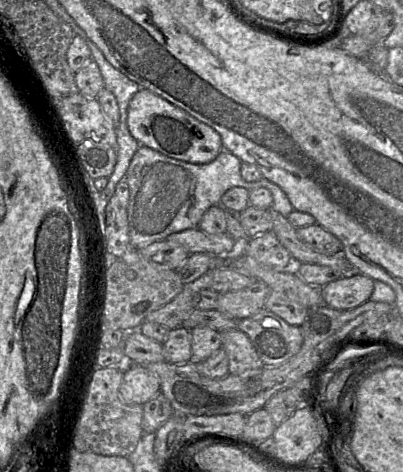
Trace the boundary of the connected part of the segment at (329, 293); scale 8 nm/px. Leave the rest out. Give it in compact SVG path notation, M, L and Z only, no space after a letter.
M353 270L322 287L322 302L338 310L353 309L370 300L373 289L371 277Z

